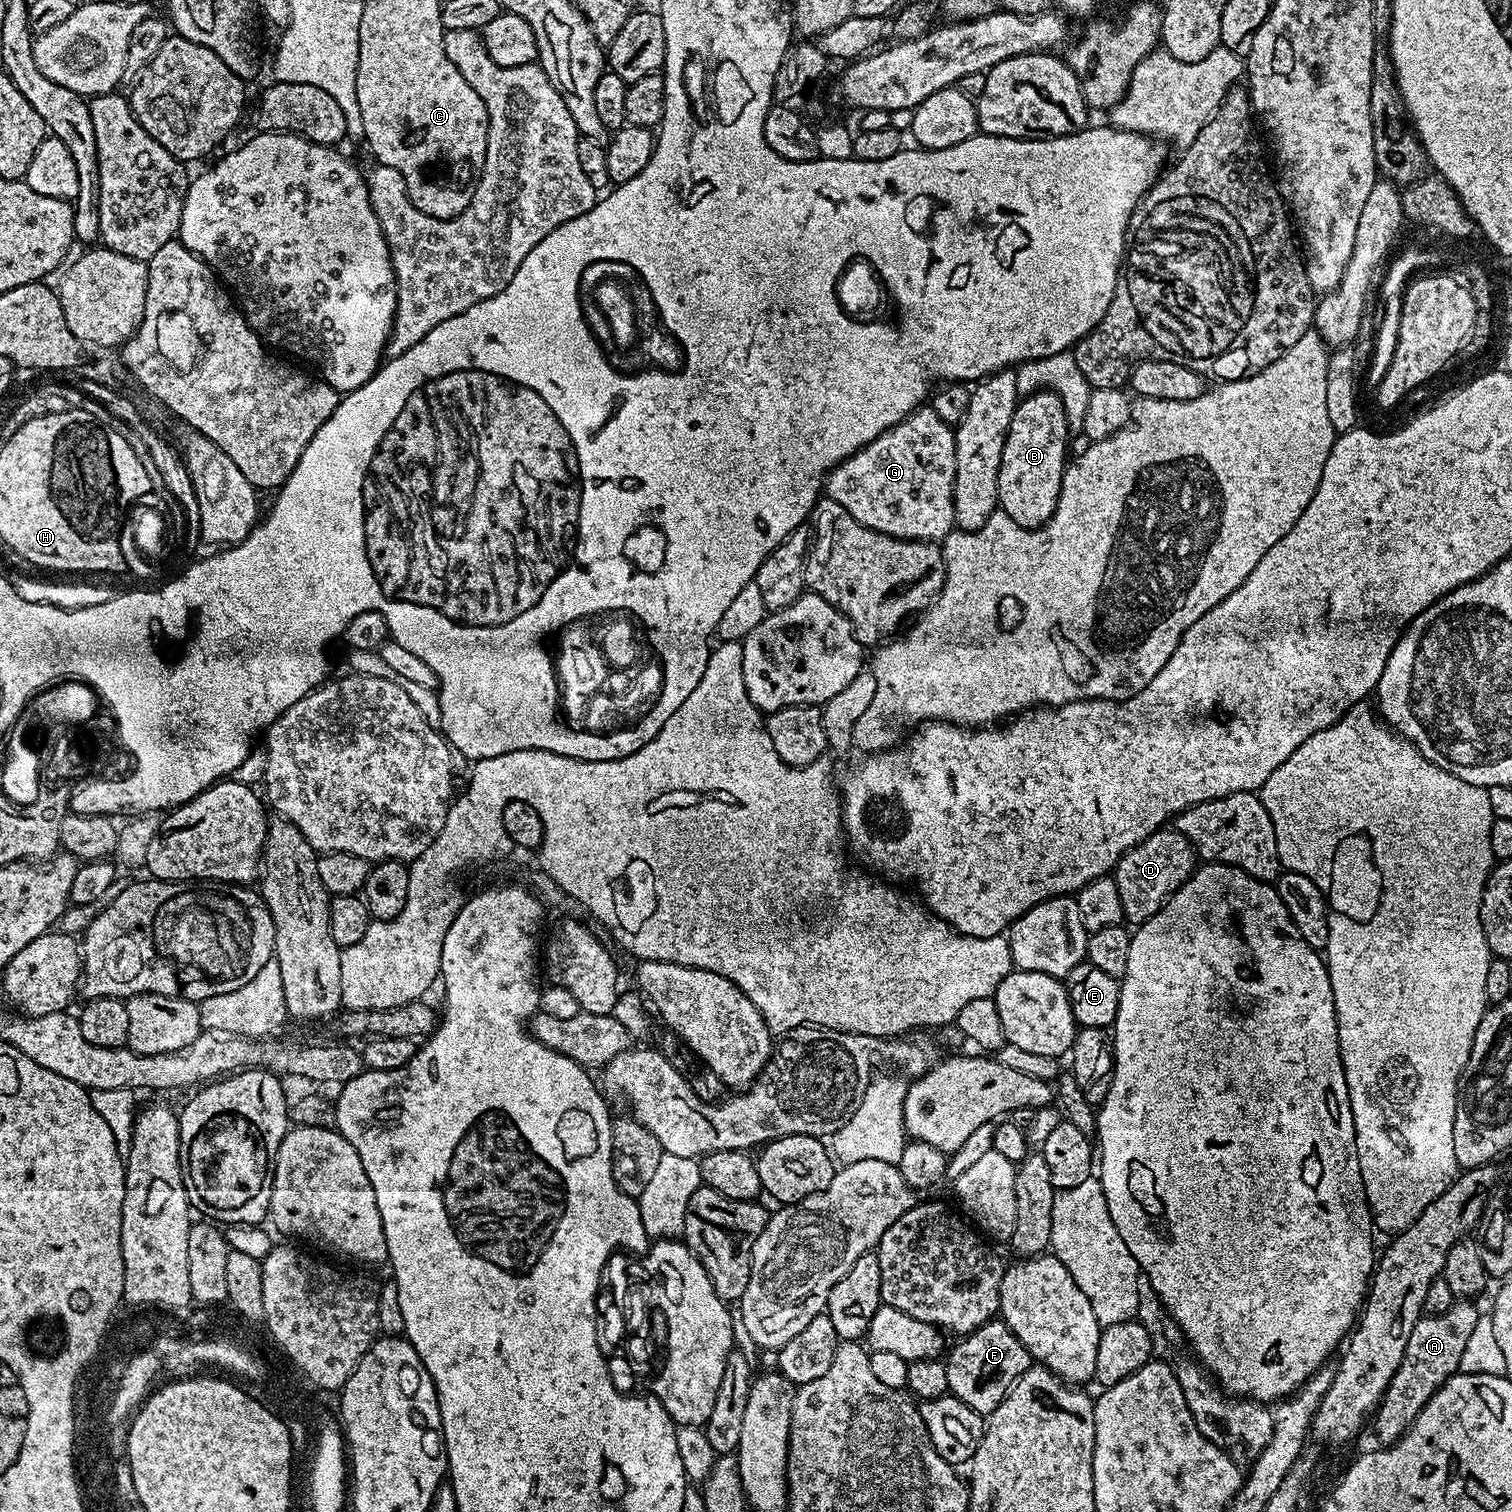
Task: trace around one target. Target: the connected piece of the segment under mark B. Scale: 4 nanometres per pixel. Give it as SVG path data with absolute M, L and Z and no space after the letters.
M1041 390L1017 403L1014 418L1010 418L1006 446L1002 446L1002 466L998 470L998 508L1010 514L1018 526L1041 528L1056 513L1060 483L1069 459L1068 435L1068 419L1058 394Z

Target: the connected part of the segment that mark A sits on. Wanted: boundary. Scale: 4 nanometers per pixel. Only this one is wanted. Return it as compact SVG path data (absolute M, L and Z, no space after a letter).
M1457 1299L1456 1303L1450 1306L1450 1310L1442 1314L1421 1315L1414 1330L1410 1330L1410 1342L1406 1342L1402 1366L1394 1370L1394 1378L1390 1378L1390 1386L1386 1386L1384 1396L1374 1413L1376 1436L1381 1445L1395 1444L1414 1422L1414 1418L1418 1418L1432 1395L1460 1371L1466 1342L1470 1339L1474 1326L1478 1326L1482 1315L1481 1309L1476 1309L1472 1304L1475 1303L1471 1299Z

